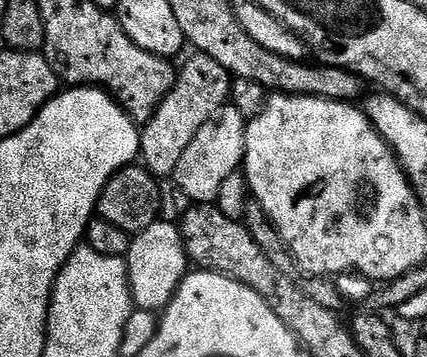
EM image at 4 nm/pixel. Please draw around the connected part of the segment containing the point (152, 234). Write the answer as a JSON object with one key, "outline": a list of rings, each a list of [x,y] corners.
{"outline":[[[161,218],[131,239],[130,251],[124,259],[126,277],[130,279],[130,298],[135,309],[161,313],[182,285],[183,278],[188,275],[188,261],[179,225]]]}

